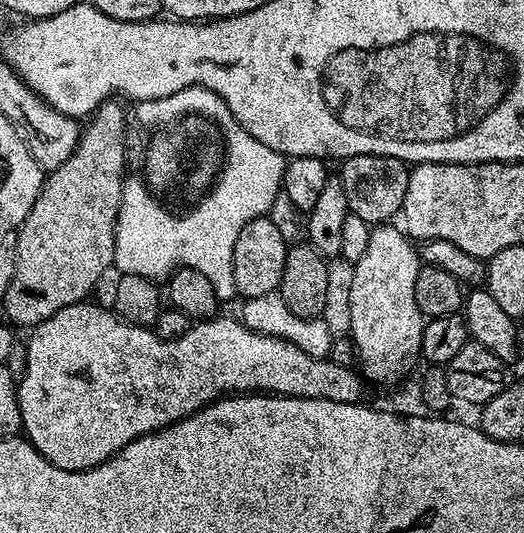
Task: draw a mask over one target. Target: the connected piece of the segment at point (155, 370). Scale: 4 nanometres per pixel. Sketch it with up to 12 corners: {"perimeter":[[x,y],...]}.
{"perimeter":[[82,301],[32,328],[24,438],[91,469],[226,393],[362,402],[240,318]]}

